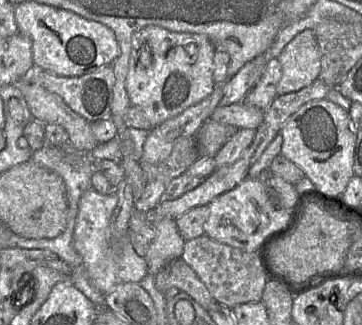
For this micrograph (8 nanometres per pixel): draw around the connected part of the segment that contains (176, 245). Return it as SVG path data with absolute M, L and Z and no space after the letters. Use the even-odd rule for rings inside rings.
M161 218L155 222L155 238L145 259L148 273L156 275L169 262L181 257L185 240L181 237L173 218Z

